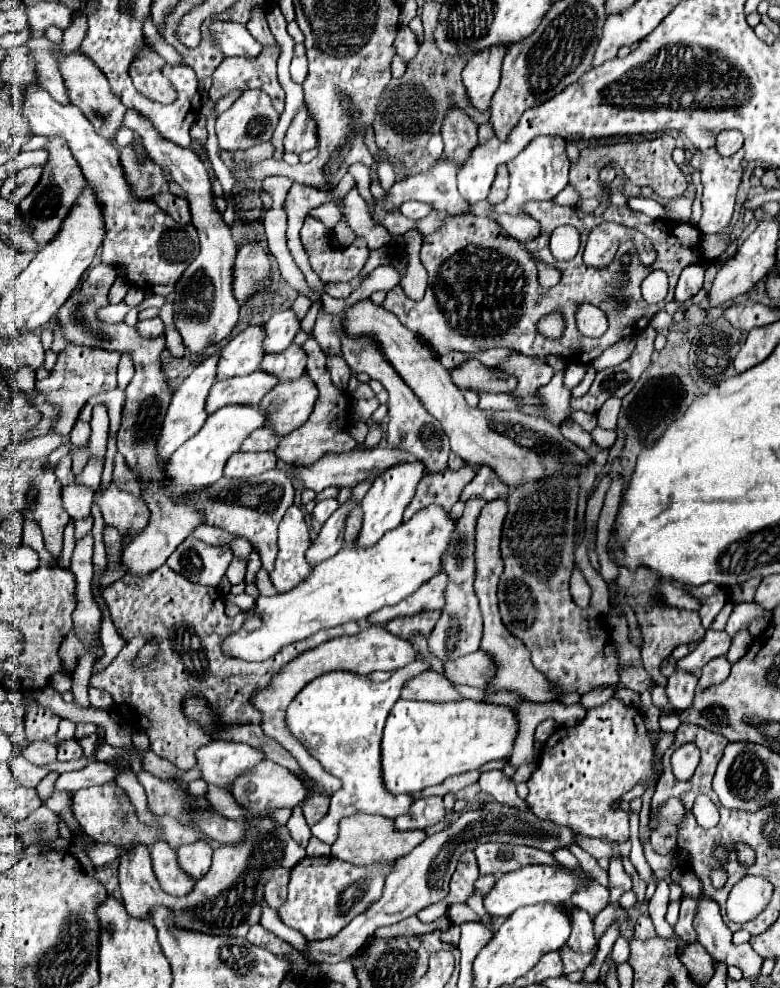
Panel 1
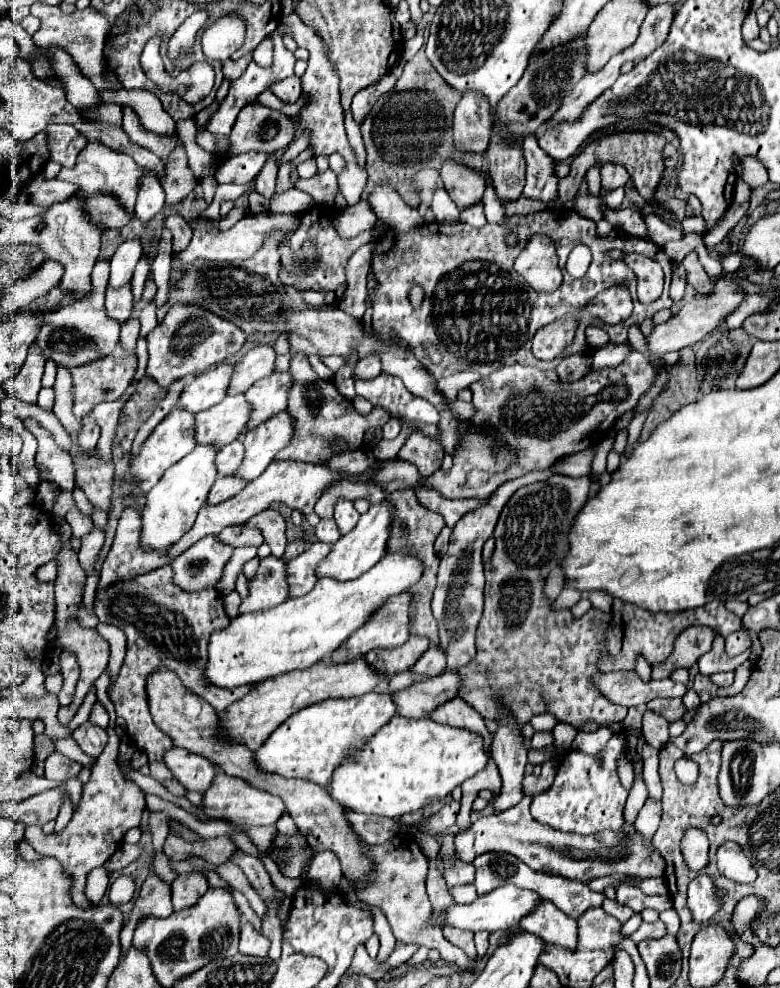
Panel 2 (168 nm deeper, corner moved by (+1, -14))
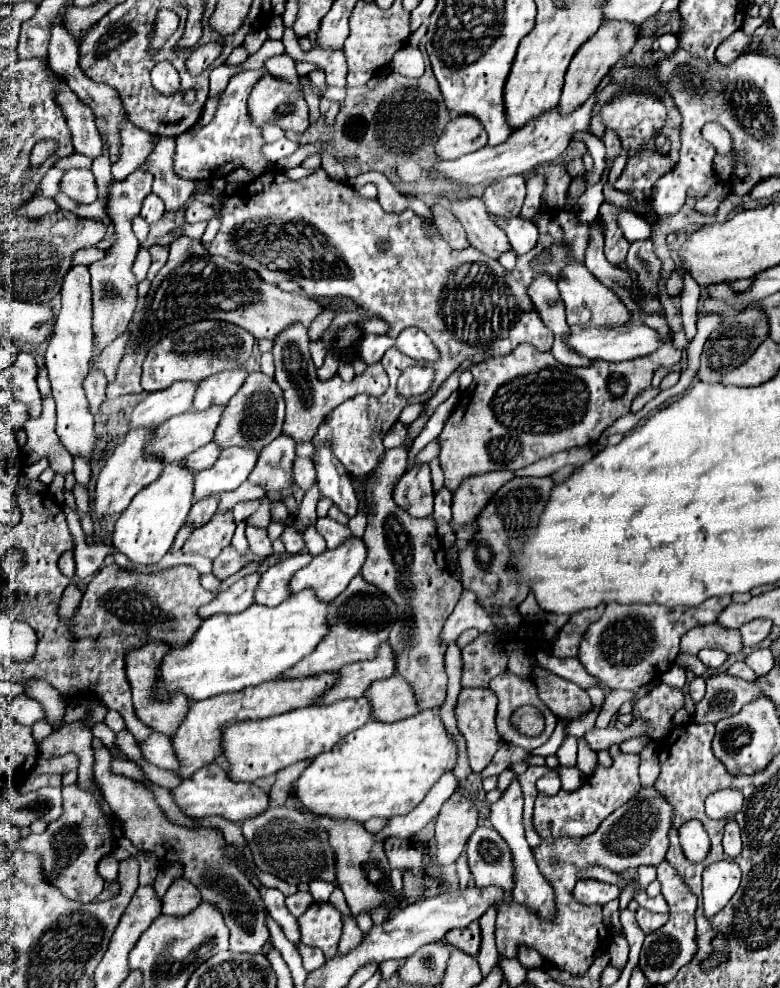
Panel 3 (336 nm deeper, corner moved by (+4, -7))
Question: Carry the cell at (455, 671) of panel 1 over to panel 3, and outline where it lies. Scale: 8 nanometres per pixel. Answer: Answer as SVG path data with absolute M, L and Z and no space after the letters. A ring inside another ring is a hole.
M390 676L386 680L376 680L368 696L372 704L372 718L382 722L396 722L420 712L420 704L416 704L416 696L412 696L412 688L402 676Z

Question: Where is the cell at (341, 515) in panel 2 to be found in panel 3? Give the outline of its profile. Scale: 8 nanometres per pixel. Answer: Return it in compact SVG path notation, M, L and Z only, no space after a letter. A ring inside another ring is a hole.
M328 444L316 446L314 462L316 462L316 472L318 472L320 494L330 498L346 516L354 516L358 510L358 500L352 488L350 474L340 464L340 460L336 460Z

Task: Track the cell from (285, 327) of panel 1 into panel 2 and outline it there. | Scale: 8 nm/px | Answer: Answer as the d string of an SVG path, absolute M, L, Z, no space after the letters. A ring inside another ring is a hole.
M261 345L251 349L233 369L227 393L237 395L245 393L257 379L263 379L273 373L275 367L275 351L271 345Z

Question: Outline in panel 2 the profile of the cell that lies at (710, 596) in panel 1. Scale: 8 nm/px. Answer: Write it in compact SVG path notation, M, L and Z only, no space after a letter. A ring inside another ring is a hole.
M717 635L715 639L715 647L705 653L701 659L699 659L699 671L703 675L713 675L713 673L721 673L721 671L735 671L741 663L745 663L750 657L751 647L746 650L744 653L740 654L737 657L729 657L725 653L725 639Z

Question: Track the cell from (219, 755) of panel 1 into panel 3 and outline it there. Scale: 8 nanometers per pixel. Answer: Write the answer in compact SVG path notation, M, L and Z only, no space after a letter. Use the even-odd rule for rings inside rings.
M154 732L152 736L148 736L142 746L142 756L146 758L146 762L164 768L164 770L172 770L172 772L180 772L180 762L176 760L174 748L172 748L172 740L164 734Z

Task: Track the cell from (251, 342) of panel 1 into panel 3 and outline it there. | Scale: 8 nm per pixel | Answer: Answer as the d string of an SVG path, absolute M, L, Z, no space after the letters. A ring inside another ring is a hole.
M190 380L176 382L164 390L150 392L132 412L130 428L140 426L160 426L164 420L188 412L192 408L192 396L196 394L198 384L192 384Z

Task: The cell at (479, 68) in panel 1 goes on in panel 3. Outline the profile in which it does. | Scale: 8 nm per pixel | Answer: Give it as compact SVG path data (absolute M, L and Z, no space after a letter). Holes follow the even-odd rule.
M452 114L436 142L436 154L442 160L456 160L486 146L486 132L472 114Z

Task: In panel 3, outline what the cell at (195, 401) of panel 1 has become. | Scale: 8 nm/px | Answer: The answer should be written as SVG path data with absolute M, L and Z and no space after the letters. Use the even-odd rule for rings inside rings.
M134 428L126 434L124 442L114 450L114 454L108 458L104 464L98 482L96 482L96 494L94 494L94 510L96 514L112 514L112 512L122 512L132 498L150 482L154 482L162 468L164 462L156 460L156 456L144 456L144 436L148 432L154 432L154 428Z

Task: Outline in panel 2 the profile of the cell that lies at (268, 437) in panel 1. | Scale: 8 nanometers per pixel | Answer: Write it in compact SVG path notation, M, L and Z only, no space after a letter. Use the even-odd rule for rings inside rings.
M231 441L223 449L219 449L215 457L215 467L219 475L233 475L235 467L243 461L243 443L241 441Z

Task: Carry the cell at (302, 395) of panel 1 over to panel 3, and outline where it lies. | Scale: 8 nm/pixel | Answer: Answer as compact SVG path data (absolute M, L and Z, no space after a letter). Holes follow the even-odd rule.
M224 448L216 464L196 474L194 498L206 498L226 490L236 490L254 470L260 452L254 448Z

